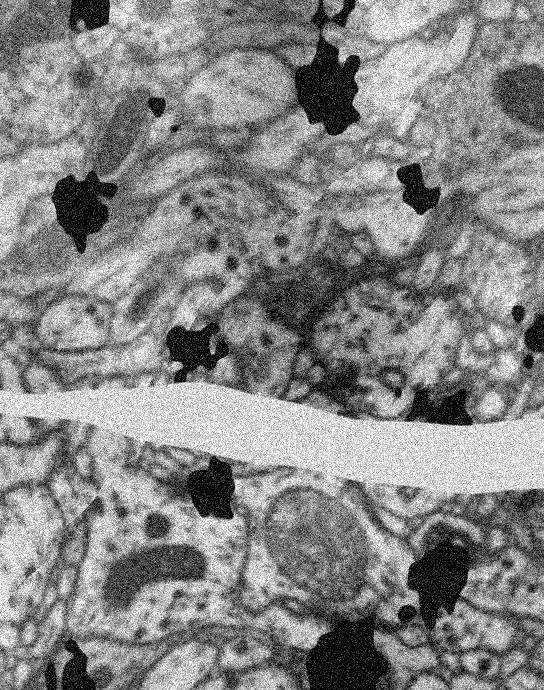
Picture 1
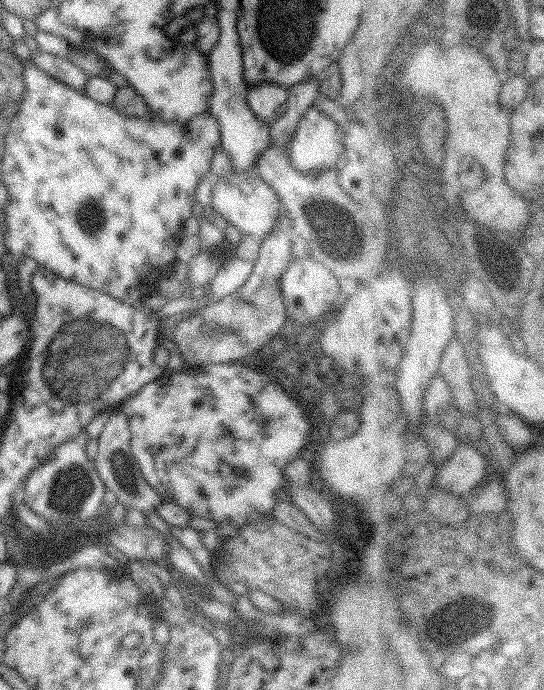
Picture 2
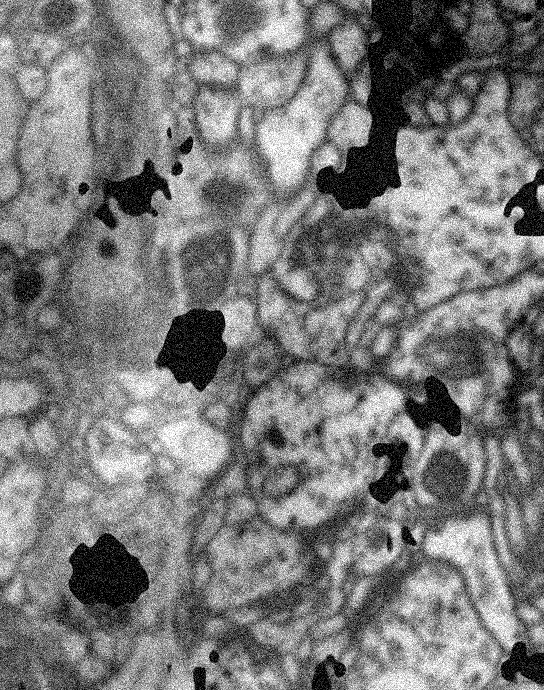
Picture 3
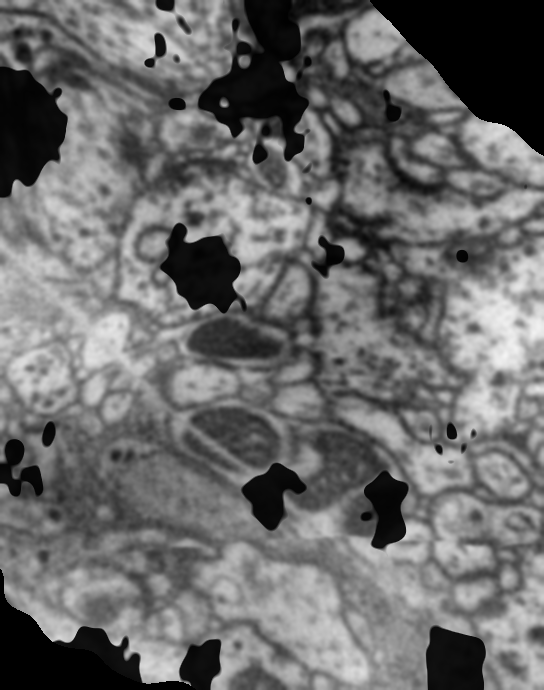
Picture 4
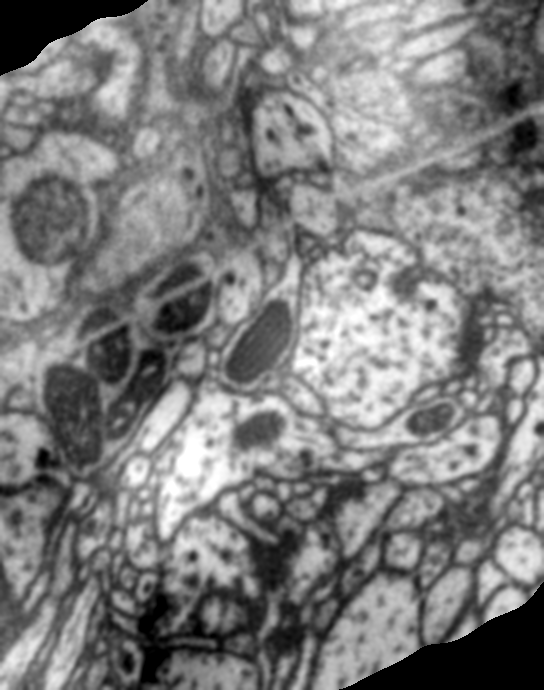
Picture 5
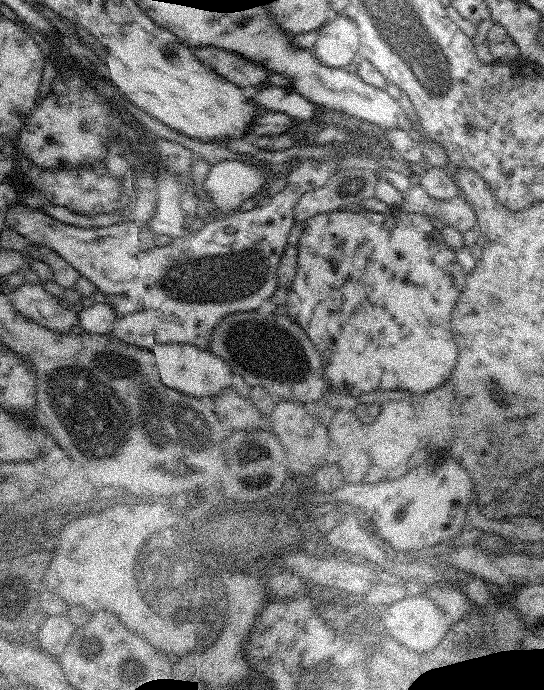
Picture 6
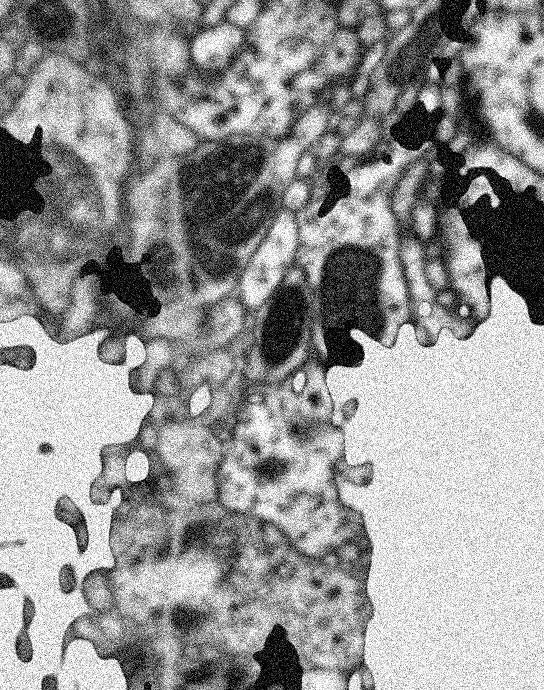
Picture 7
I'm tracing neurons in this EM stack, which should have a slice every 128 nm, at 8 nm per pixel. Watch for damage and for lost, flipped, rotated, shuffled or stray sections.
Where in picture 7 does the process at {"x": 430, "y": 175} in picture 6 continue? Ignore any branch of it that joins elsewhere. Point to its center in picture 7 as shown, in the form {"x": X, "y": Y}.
{"x": 310, "y": 459}

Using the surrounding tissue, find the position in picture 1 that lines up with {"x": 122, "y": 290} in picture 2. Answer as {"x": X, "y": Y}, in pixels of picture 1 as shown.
{"x": 235, "y": 525}

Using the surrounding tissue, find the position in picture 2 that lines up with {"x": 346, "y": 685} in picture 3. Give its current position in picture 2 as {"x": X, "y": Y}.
{"x": 186, "y": 682}

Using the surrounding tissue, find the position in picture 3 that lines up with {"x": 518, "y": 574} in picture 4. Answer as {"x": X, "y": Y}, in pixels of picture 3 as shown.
{"x": 234, "y": 29}

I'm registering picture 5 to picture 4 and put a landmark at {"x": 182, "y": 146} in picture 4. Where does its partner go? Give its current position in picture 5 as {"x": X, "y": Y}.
{"x": 495, "y": 336}

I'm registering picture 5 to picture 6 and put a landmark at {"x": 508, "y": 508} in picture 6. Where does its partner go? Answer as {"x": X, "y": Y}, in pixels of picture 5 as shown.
{"x": 344, "y": 91}

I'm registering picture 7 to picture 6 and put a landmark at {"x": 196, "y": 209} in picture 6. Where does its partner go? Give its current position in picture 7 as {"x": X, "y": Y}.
{"x": 444, "y": 294}

